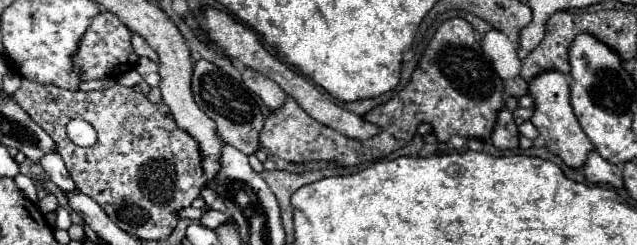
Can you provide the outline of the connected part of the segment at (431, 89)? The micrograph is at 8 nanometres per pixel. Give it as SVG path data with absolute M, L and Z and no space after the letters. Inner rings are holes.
M453 18L443 22L435 32L425 56L419 60L419 66L411 76L411 82L387 104L381 104L369 112L371 122L381 126L381 134L363 142L347 138L313 120L291 96L287 96L283 108L271 112L265 120L261 130L261 146L291 162L335 160L343 166L357 166L387 158L391 152L407 146L421 122L427 122L435 128L439 142L447 142L455 134L481 140L489 138L497 122L497 114L503 108L503 80L497 76L491 60L483 54L473 26L463 18Z

